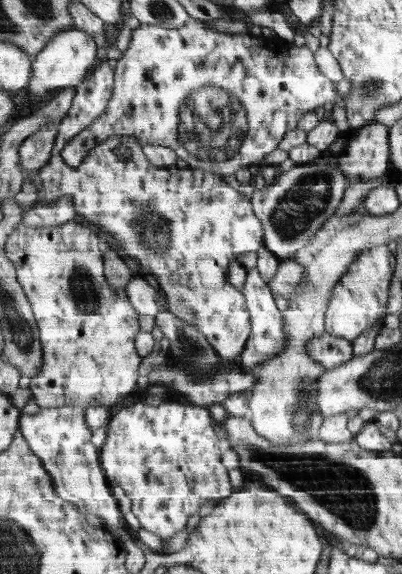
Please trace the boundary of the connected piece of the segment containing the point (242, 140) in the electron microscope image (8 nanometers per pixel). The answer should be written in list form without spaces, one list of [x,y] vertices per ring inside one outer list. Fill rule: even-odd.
[[[192,18],[180,29],[168,29],[155,25],[142,25],[132,32],[129,47],[122,54],[122,58],[117,62],[117,67],[115,68],[114,94],[112,94],[112,98],[110,98],[108,110],[106,110],[104,115],[100,116],[88,130],[82,130],[81,134],[78,134],[72,142],[68,144],[67,148],[63,151],[63,157],[69,168],[75,168],[82,164],[88,152],[94,150],[98,144],[105,142],[110,136],[132,136],[135,137],[142,146],[152,144],[153,146],[166,146],[172,148],[178,154],[179,158],[189,164],[192,170],[202,169],[206,174],[216,174],[216,176],[220,176],[220,178],[223,178],[224,175],[234,174],[234,183],[237,183],[235,173],[251,164],[262,165],[263,161],[266,160],[266,156],[280,147],[281,142],[287,136],[288,132],[299,126],[300,119],[306,113],[316,110],[318,106],[324,106],[326,102],[336,104],[338,98],[343,100],[342,104],[344,105],[346,102],[346,95],[340,96],[337,94],[334,83],[318,70],[312,50],[308,50],[305,46],[296,48],[292,43],[288,43],[277,36],[265,38],[262,35],[252,36],[249,33],[221,34],[220,32],[207,28],[207,26],[202,24],[202,21]],[[202,118],[206,118],[206,126],[208,126],[210,130],[202,123]],[[188,120],[192,120],[192,132],[190,132],[190,128],[188,128],[188,124],[186,124]]]

